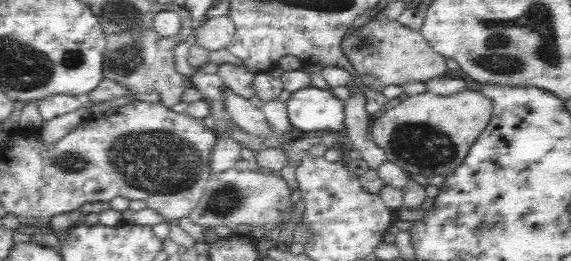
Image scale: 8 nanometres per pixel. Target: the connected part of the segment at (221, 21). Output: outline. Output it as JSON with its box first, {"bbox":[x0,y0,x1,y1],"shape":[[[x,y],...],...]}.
{"bbox":[193,16,236,52],"shape":[[[216,16],[209,19],[197,30],[197,35],[193,38],[196,44],[200,44],[204,49],[214,52],[228,46],[233,40],[236,26],[230,16]]]}

